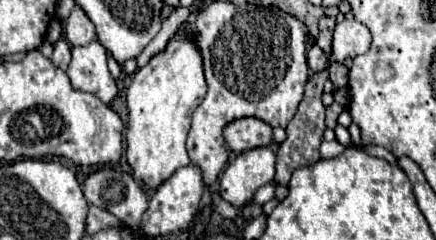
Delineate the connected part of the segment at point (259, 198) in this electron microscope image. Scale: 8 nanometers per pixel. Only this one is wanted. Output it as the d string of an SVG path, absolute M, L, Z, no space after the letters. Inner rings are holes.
M267 184L265 188L259 188L259 190L255 192L255 196L251 198L251 202L253 202L253 204L259 204L259 206L263 206L265 202L269 202L269 200L275 196L273 188L275 188L275 184Z

